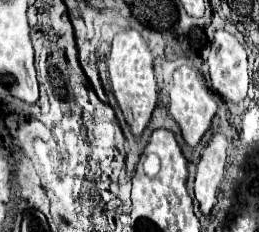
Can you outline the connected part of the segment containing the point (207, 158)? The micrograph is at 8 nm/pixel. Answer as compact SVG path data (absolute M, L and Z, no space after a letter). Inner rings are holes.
M216 133L210 139L210 143L204 147L198 167L196 167L194 195L204 215L208 215L216 203L218 185L224 177L224 165L226 165L226 137L222 133ZM218 159L222 161L218 163Z

